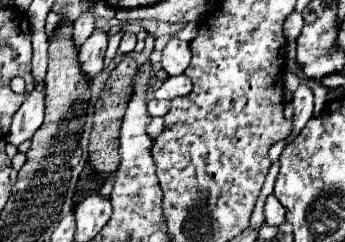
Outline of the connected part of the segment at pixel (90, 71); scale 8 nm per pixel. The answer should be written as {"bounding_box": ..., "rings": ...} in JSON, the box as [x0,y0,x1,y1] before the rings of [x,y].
{"bounding_box":[79,30,107,80],"rings":[[[95,30],[89,40],[79,50],[79,64],[81,72],[87,76],[87,80],[93,80],[103,70],[103,56],[107,50],[107,34],[101,30]]]}

